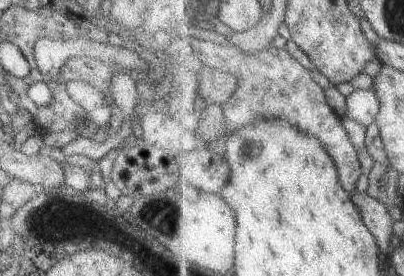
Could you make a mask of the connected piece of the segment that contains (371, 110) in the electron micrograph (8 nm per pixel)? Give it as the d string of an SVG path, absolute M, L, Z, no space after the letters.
M354 89L354 91L346 98L347 115L371 126L374 122L378 122L377 116L381 110L381 100L375 89Z

